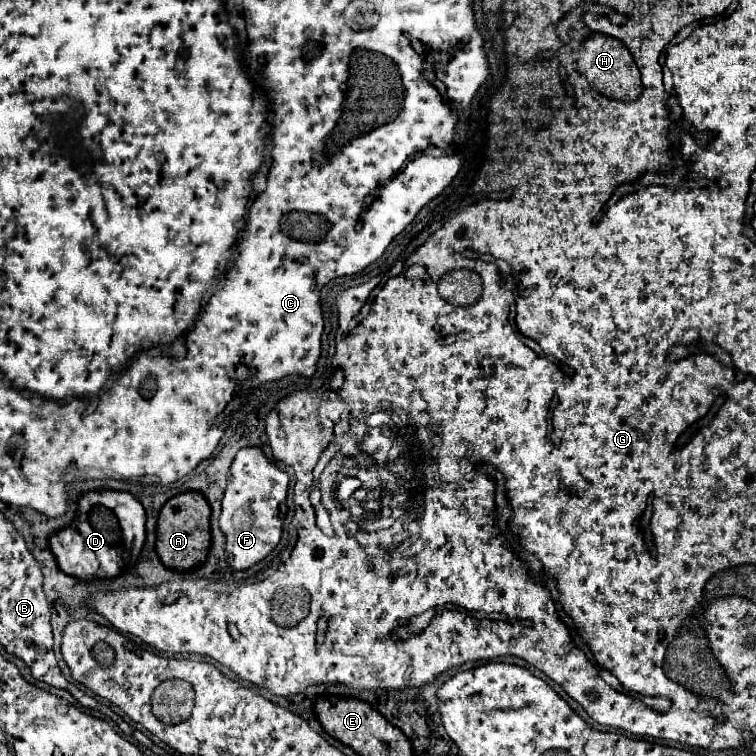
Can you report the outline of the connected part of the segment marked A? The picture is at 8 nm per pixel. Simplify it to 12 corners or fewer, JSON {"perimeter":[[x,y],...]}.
{"perimeter":[[203,493],[159,511],[155,551],[169,569],[201,565],[211,509]]}

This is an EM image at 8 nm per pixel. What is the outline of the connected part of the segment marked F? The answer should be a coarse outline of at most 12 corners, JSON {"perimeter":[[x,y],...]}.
{"perimeter":[[259,447],[237,451],[219,515],[227,563],[277,547],[287,473]]}

